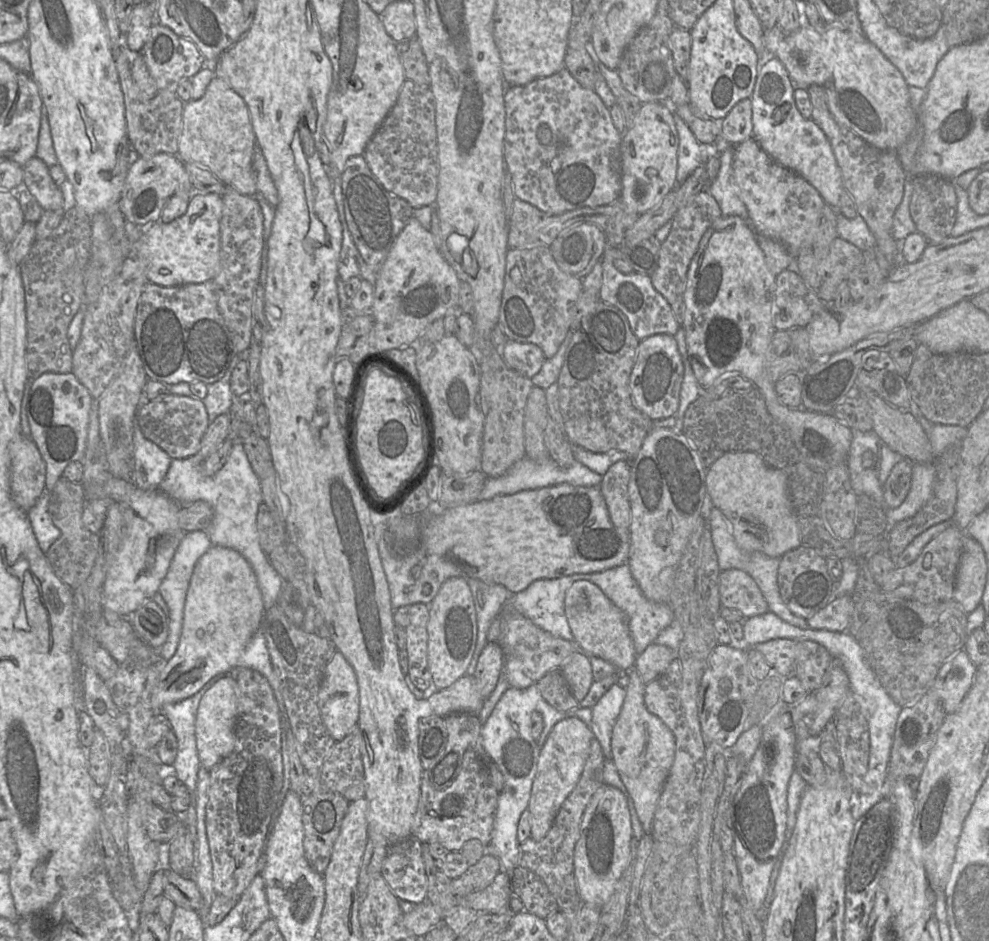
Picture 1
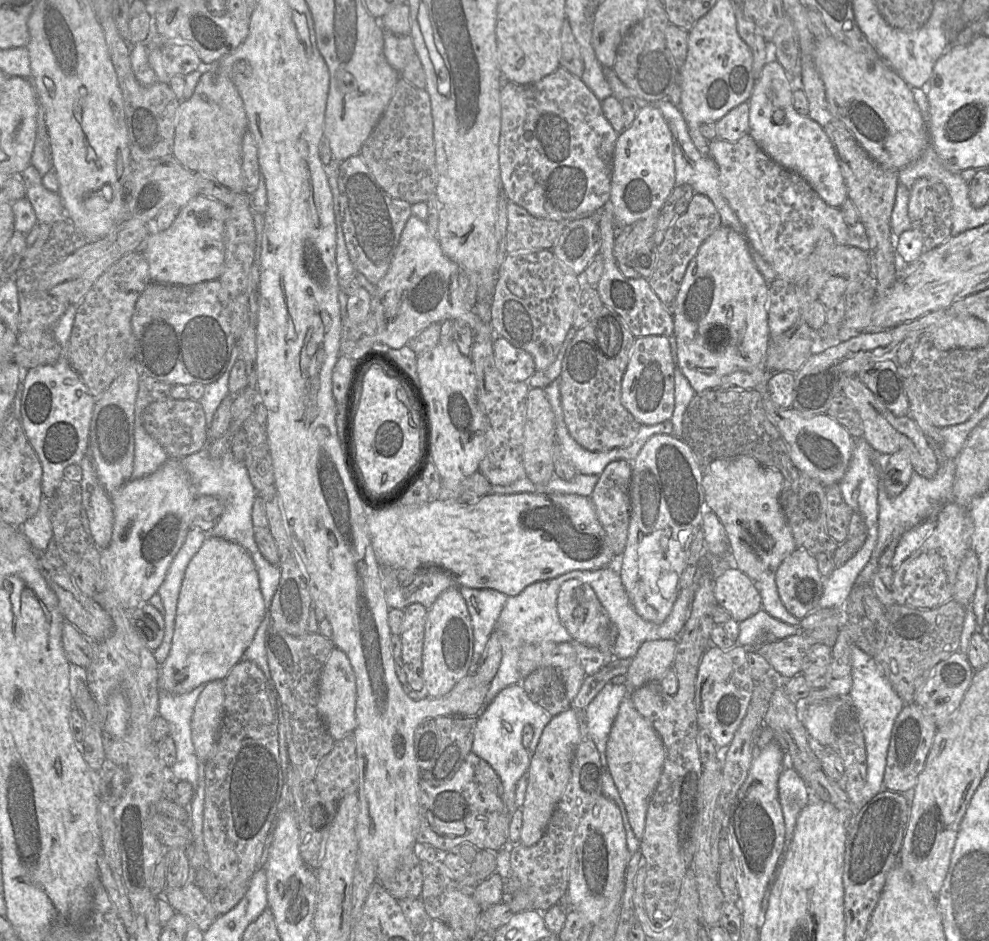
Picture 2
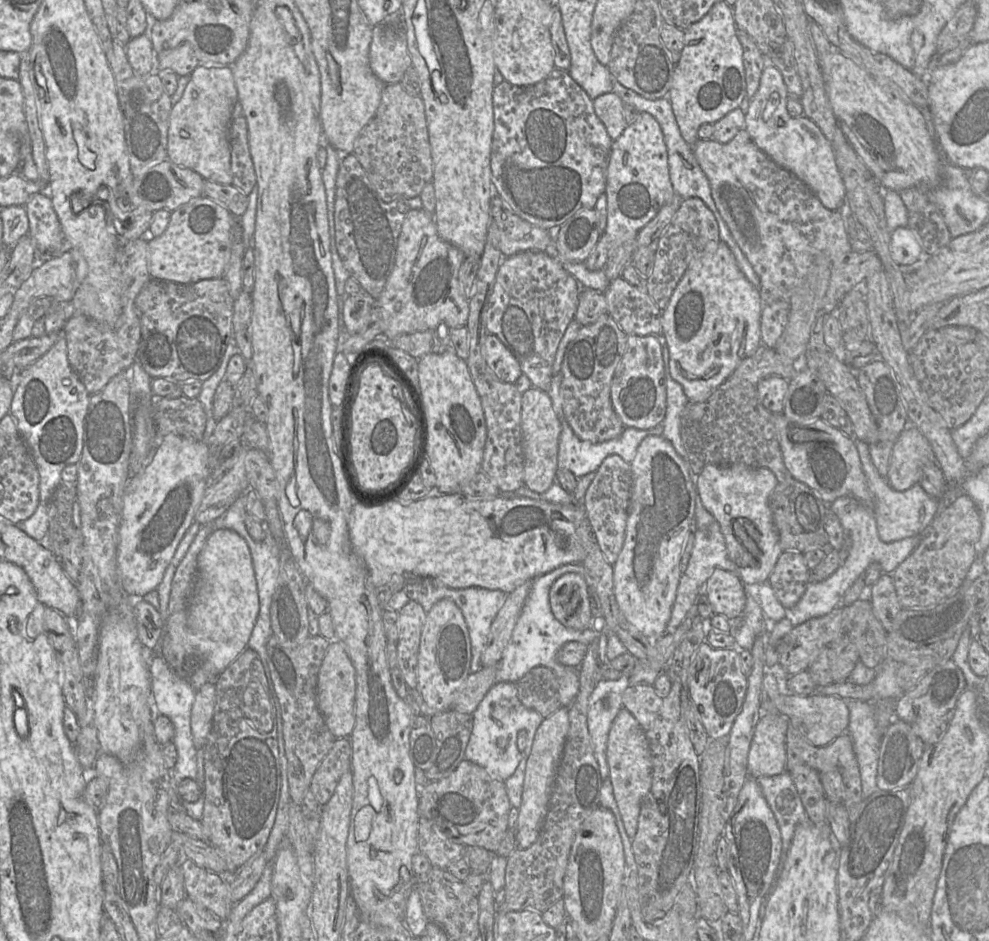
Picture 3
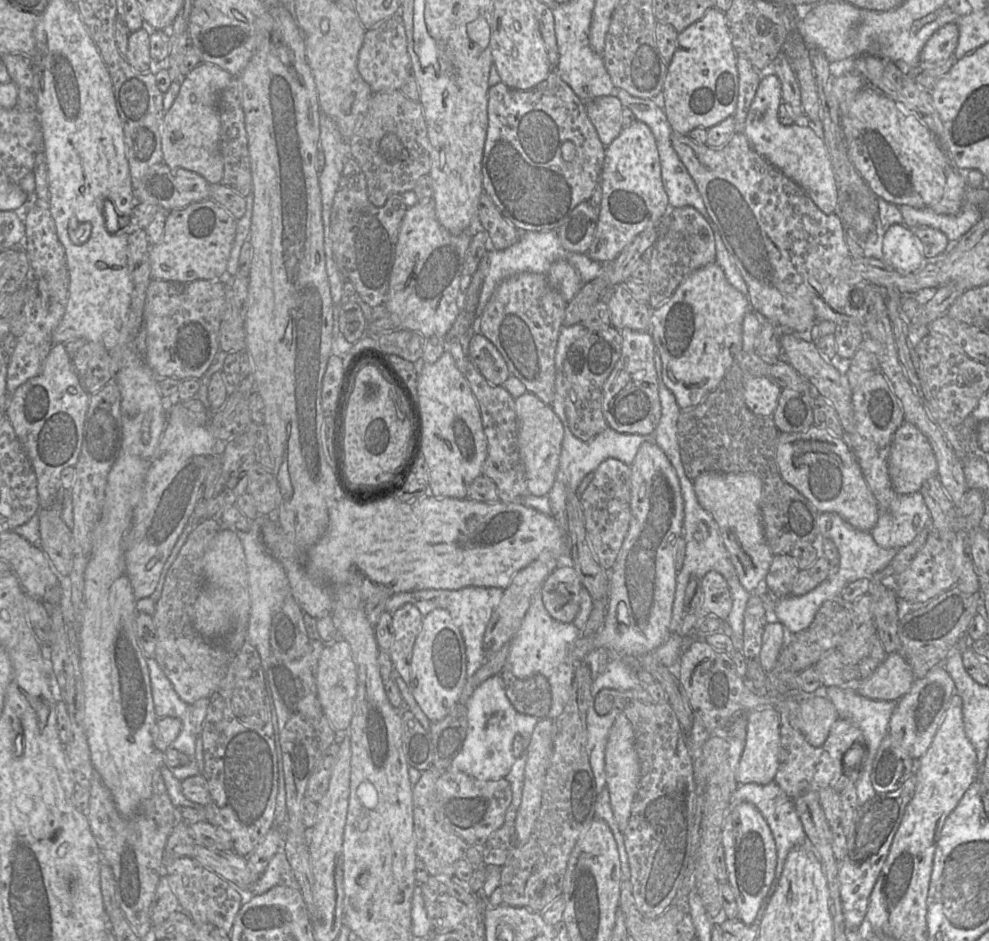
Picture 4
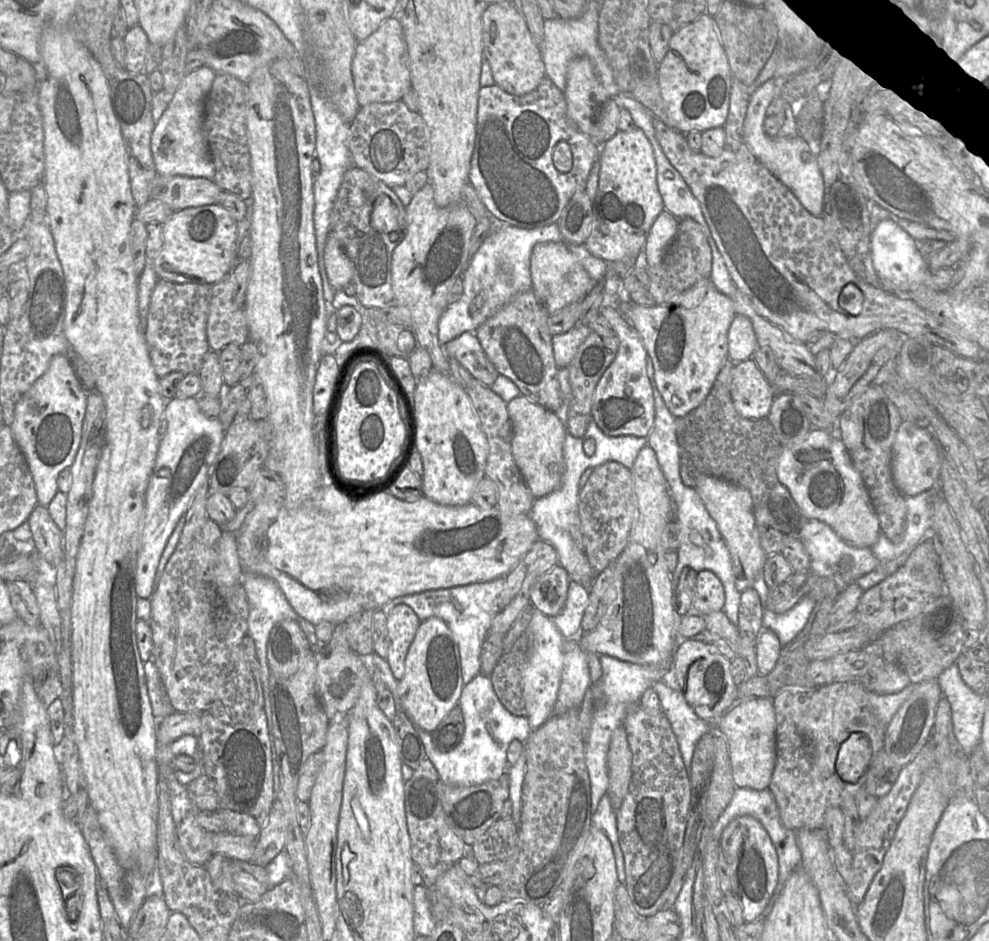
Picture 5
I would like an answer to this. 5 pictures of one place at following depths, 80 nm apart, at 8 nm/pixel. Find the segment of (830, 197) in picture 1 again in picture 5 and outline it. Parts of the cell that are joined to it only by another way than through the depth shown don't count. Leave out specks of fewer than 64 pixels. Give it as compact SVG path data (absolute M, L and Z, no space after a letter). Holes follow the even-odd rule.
M774 75L752 92L744 120L743 142L753 155L795 194L809 213L821 216L824 205L824 182L815 151L799 135L795 137L769 136L764 130L766 110L775 97L780 97L780 88L788 79Z

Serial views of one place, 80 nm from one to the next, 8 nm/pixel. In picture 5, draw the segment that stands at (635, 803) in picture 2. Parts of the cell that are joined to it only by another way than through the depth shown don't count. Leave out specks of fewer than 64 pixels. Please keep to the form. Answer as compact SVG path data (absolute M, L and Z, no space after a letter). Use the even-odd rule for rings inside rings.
M624 725L618 727L612 736L608 751L608 795L616 812L628 792L632 777L632 752Z

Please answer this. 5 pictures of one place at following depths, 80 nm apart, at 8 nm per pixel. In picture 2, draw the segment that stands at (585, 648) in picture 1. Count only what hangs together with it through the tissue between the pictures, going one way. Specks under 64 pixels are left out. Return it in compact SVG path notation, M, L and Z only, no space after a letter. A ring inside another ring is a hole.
M579 579L565 581L558 592L561 623L578 642L598 647L610 629L608 615L594 590Z

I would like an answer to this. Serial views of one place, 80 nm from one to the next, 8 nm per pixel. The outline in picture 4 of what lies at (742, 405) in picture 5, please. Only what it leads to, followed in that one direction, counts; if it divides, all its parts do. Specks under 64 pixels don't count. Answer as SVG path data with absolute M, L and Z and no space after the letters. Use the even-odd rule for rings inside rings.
M744 376L744 400L748 408L759 416L772 416L782 389L767 377Z

